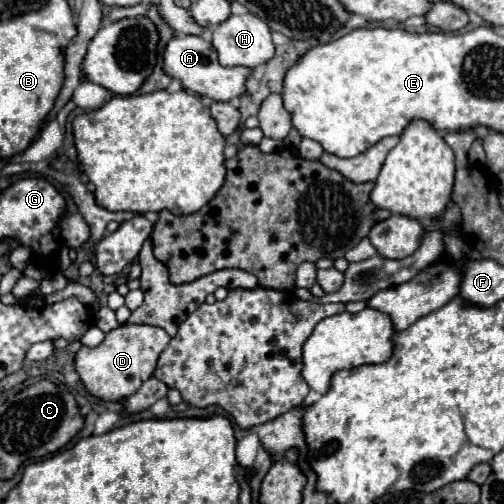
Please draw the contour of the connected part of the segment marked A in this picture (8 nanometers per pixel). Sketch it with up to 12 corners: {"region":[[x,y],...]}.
{"region":[[174,35],[162,71],[214,101],[246,93],[248,67],[222,67],[200,35]]}

